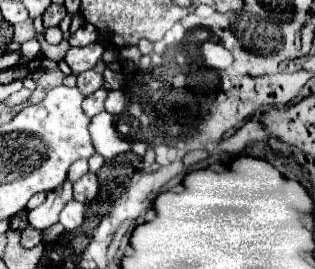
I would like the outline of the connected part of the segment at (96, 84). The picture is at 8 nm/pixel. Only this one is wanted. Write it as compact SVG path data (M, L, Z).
M84 71L84 73L78 75L78 89L80 89L84 95L94 93L94 91L100 89L102 85L104 85L102 75L96 73L96 71Z

